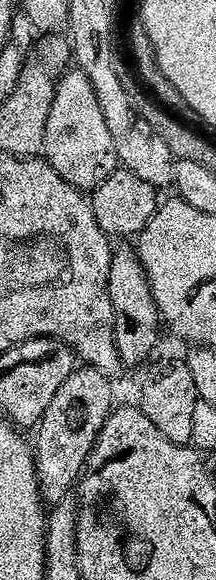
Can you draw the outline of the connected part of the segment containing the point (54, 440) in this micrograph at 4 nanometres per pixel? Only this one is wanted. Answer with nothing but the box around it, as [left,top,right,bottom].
[34,367,114,506]

